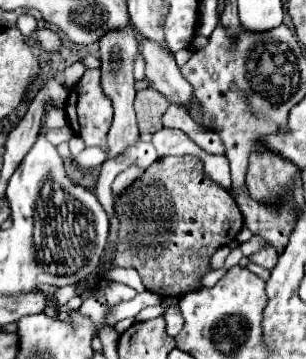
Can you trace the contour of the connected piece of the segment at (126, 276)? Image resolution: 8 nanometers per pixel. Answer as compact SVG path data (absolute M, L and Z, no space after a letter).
M113 269L113 271L109 271L107 277L111 281L121 281L121 283L125 283L129 287L135 287L139 293L145 291L145 287L141 283L141 277L139 277L139 273L135 269Z

